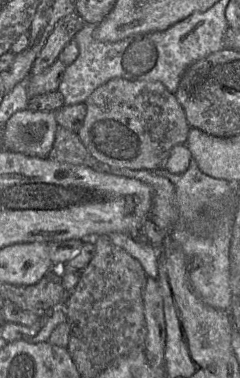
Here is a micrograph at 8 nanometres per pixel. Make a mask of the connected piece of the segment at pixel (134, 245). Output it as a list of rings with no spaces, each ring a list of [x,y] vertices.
[[[121,232],[111,233],[109,237],[114,244],[123,248],[141,264],[147,276],[157,279],[159,251],[149,242],[140,242],[135,237]]]

